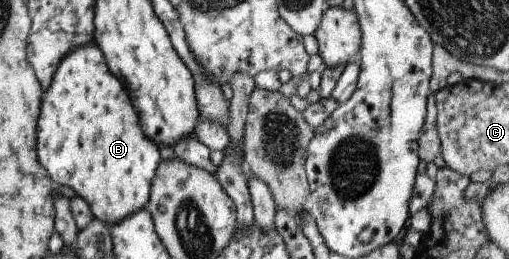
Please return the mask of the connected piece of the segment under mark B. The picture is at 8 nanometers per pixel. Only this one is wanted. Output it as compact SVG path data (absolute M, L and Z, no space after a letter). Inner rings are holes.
M95 43L75 48L56 69L51 87L44 92L37 124L37 156L47 168L53 184L65 184L75 191L91 210L94 219L107 226L119 224L127 216L146 209L152 181L162 162L160 148L141 128L122 82L110 72Z

